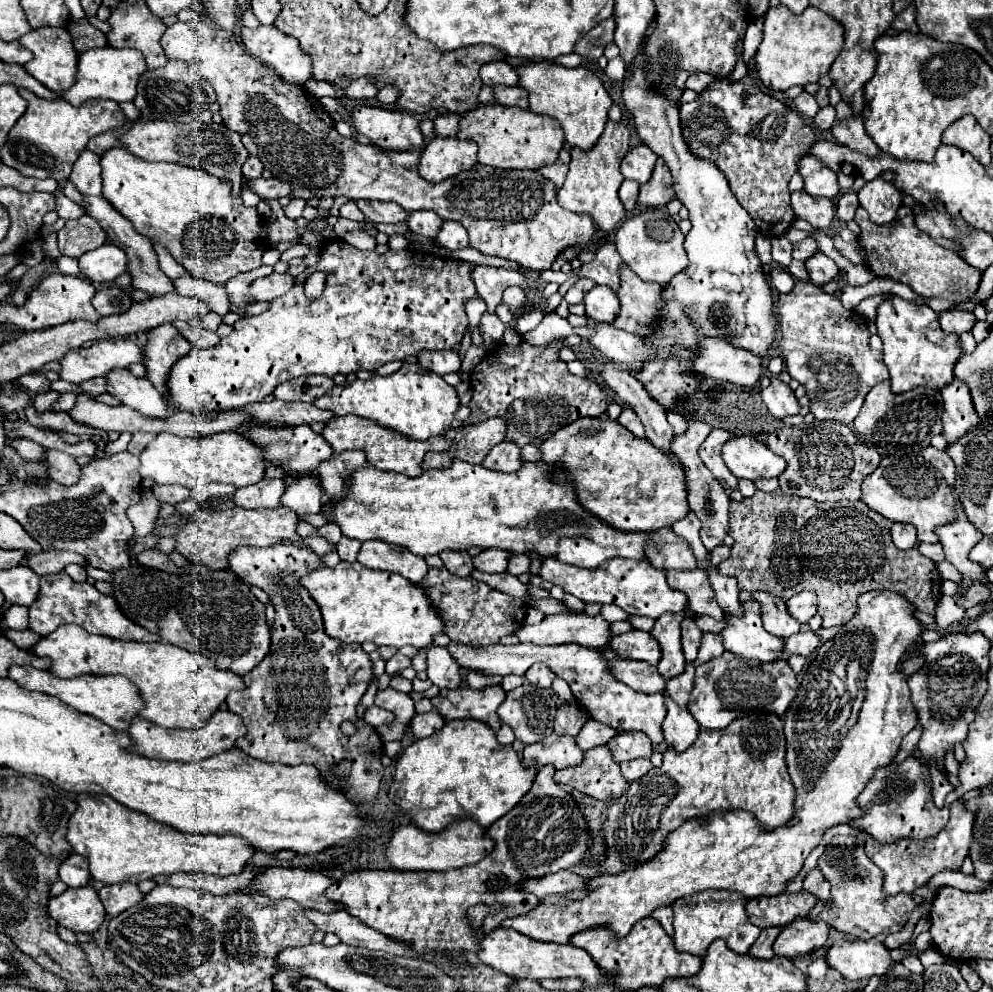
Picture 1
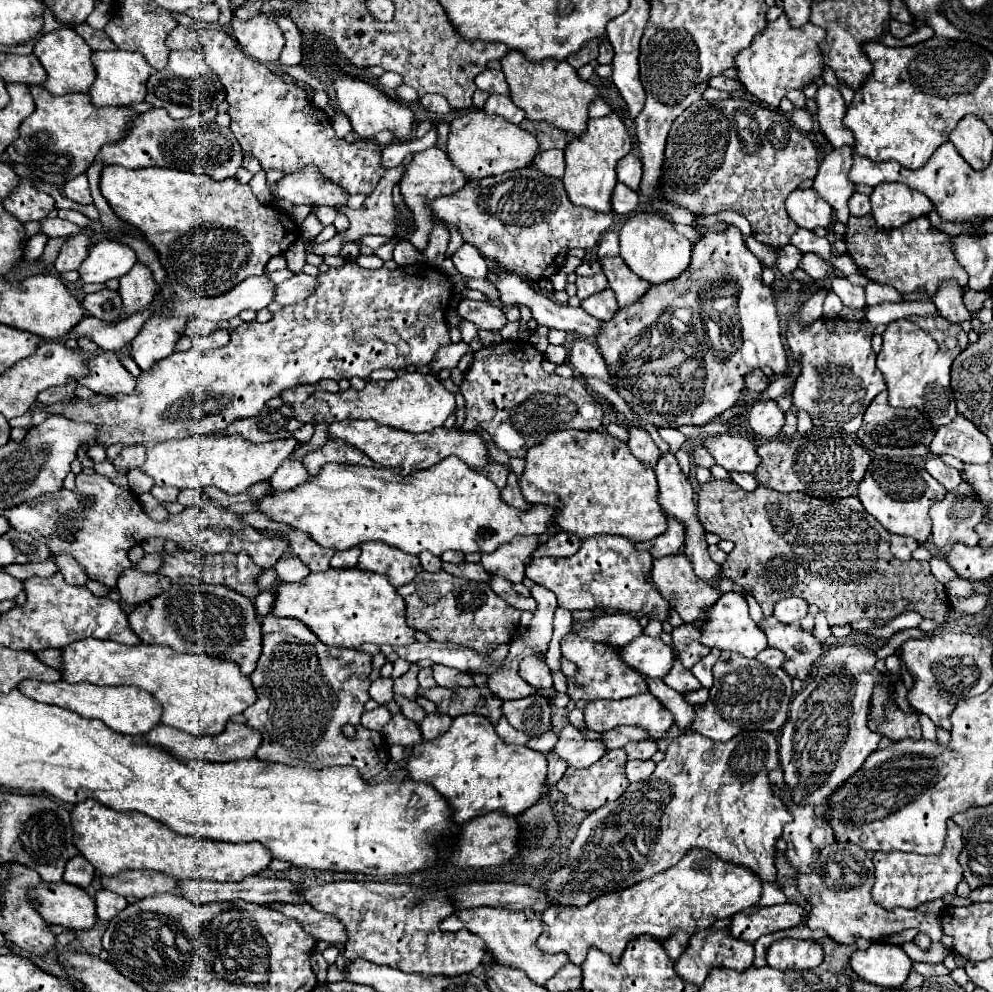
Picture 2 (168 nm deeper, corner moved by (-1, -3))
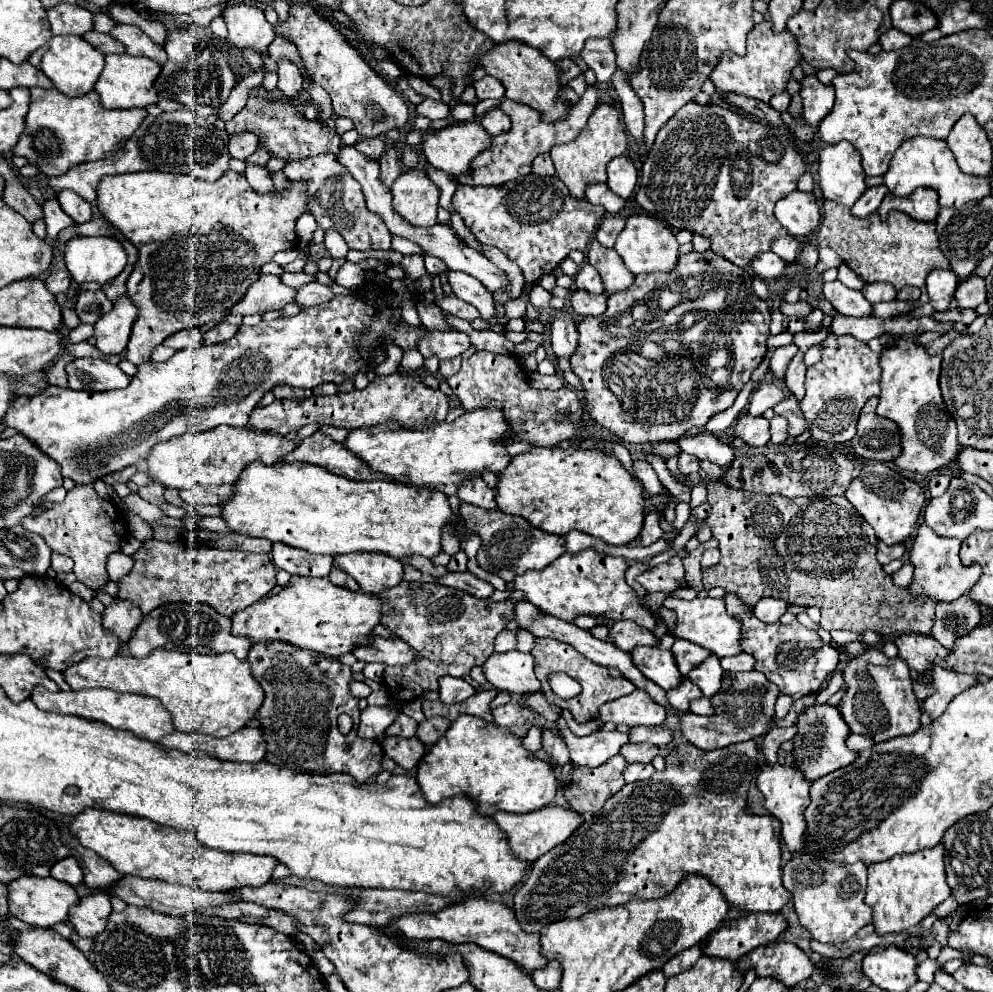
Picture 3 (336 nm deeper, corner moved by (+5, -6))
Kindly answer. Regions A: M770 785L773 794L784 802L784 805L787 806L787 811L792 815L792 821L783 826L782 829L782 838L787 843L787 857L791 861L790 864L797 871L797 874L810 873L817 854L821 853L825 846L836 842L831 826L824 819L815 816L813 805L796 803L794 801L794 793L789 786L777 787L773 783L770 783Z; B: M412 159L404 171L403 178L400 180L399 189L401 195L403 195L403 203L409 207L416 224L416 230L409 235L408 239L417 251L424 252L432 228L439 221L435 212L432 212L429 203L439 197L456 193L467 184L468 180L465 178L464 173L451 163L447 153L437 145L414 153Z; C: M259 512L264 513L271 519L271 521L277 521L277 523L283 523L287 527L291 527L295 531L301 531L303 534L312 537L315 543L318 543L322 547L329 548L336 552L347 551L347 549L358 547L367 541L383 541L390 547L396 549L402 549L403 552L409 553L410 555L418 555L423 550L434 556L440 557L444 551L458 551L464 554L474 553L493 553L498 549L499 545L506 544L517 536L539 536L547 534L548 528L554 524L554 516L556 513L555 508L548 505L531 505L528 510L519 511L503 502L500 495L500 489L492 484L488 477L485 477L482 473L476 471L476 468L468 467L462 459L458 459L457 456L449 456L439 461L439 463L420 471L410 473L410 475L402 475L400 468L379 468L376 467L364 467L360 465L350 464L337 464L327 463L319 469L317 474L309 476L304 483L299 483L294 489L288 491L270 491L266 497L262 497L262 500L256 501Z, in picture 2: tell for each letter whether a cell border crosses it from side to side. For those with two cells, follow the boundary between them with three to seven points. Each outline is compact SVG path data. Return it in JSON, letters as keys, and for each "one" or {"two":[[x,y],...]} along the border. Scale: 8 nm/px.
{"A":"one","B":"one","C":"one"}

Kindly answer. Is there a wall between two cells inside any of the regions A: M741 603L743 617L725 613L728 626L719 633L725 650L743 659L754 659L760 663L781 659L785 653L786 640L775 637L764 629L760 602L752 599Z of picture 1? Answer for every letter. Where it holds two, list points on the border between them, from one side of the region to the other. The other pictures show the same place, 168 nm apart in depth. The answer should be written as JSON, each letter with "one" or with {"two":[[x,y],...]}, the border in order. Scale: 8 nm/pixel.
{"A":"one"}

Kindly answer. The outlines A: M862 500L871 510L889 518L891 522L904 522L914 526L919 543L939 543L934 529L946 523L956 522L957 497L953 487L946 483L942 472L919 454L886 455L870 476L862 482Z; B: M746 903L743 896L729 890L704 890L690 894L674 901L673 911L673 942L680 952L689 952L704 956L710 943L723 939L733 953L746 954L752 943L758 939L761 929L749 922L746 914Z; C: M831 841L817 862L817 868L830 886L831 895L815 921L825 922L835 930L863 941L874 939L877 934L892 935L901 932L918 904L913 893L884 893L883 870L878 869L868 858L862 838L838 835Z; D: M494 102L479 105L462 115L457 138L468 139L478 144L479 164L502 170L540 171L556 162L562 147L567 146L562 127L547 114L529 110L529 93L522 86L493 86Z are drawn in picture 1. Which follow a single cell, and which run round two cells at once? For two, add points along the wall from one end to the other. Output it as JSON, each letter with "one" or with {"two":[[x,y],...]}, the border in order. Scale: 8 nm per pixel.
{"A":"one","B":"one","C":"one","D":{"two":[[494,102],[507,106],[517,105],[528,109]]}}

